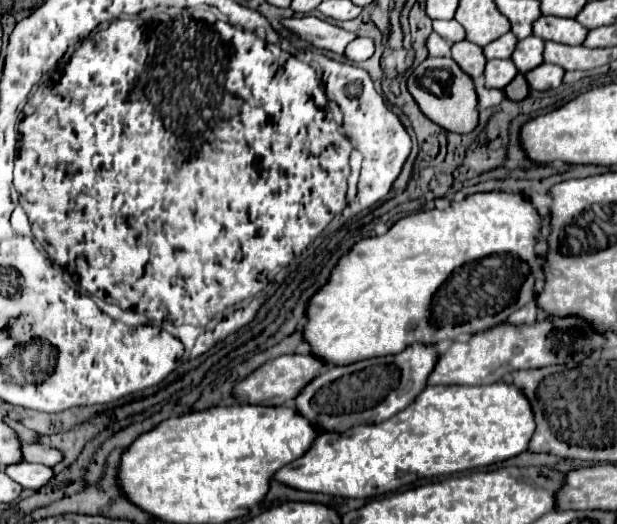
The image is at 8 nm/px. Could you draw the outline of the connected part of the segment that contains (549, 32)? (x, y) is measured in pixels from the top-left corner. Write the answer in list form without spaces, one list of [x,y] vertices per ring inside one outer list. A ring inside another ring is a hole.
[[[539,16],[533,24],[533,34],[543,38],[543,40],[583,40],[587,34],[587,28],[583,28],[577,20],[573,18],[563,18],[563,20],[553,20],[557,16]]]

